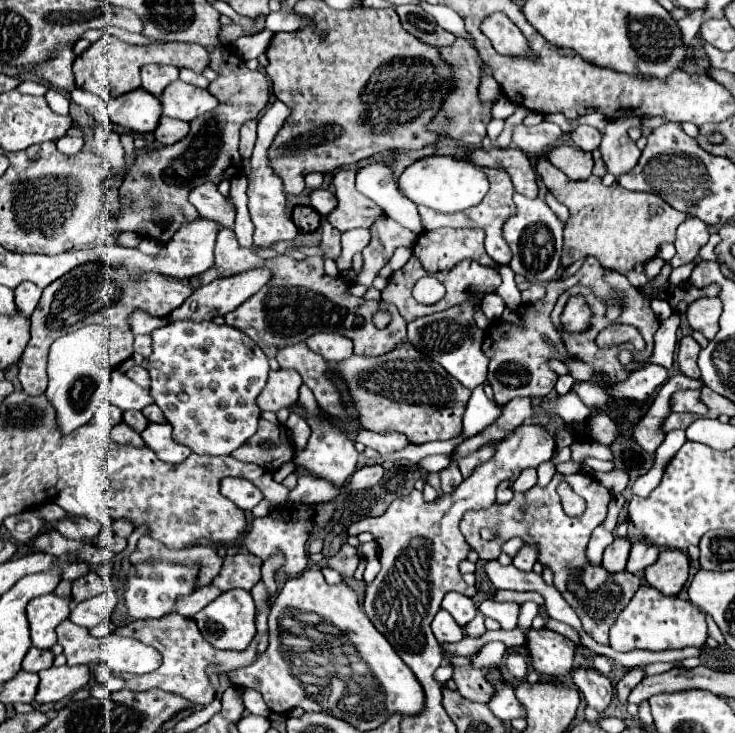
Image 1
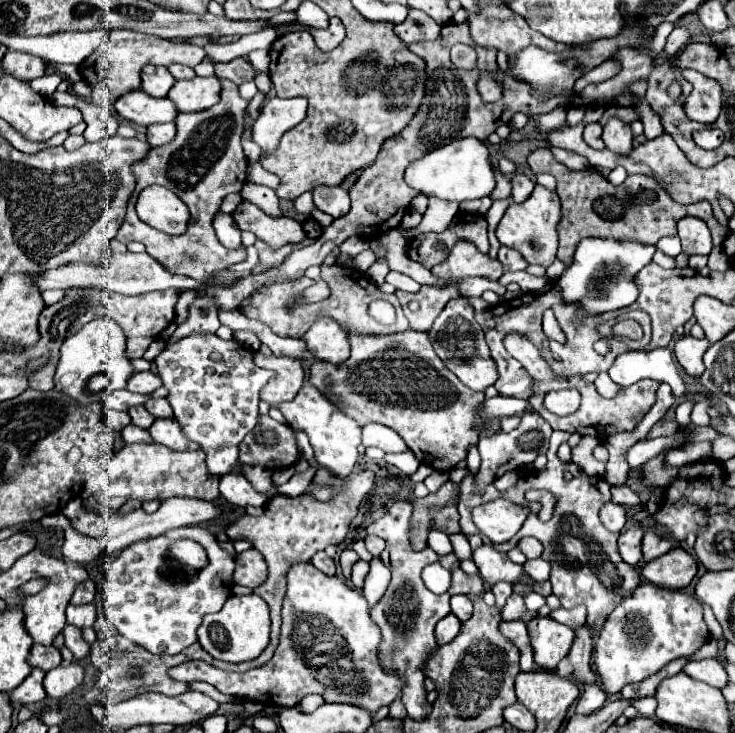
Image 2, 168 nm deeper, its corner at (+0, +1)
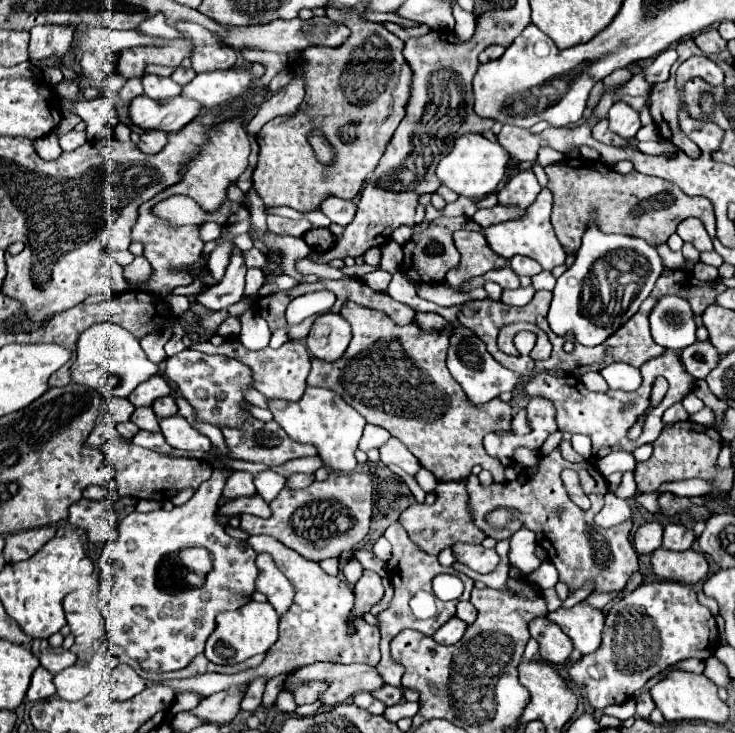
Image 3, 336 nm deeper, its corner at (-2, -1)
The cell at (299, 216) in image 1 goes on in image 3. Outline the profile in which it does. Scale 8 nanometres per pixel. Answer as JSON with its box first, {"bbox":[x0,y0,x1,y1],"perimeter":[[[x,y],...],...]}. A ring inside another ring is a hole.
{"bbox":[304,228,336,254],"perimeter":[[[314,228],[314,230],[304,234],[304,242],[310,246],[312,252],[322,254],[322,252],[326,252],[326,250],[330,250],[334,246],[336,236],[328,228]]]}

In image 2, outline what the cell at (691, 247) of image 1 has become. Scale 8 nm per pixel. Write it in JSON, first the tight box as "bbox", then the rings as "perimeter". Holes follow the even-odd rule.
{"bbox":[678,218,712,254],"perimeter":[[[682,218],[678,222],[678,238],[682,240],[682,252],[692,254],[710,254],[712,238],[708,226],[700,218]]]}

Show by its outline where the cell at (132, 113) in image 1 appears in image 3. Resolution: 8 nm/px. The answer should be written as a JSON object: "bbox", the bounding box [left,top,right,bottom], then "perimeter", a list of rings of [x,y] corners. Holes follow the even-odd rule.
{"bbox":[130,96,202,132],"perimeter":[[[138,96],[130,102],[130,120],[142,130],[162,130],[178,132],[202,112],[202,104],[186,96],[174,96],[170,100],[152,100],[148,96]]]}

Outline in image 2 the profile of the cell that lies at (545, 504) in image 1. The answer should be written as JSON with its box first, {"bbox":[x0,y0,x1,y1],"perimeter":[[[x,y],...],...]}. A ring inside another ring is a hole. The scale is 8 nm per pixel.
{"bbox":[458,430,640,632],"perimeter":[[[554,430],[552,438],[550,438],[550,448],[548,448],[548,466],[542,472],[530,472],[524,474],[516,486],[508,488],[506,492],[498,492],[492,484],[486,488],[484,494],[474,494],[472,490],[472,474],[468,478],[464,478],[464,482],[460,482],[460,498],[458,498],[458,512],[460,512],[460,530],[466,536],[472,534],[480,534],[478,528],[472,522],[472,508],[496,500],[496,498],[504,498],[510,500],[518,506],[526,506],[524,494],[532,488],[542,488],[542,490],[550,490],[556,498],[556,506],[552,512],[552,518],[548,522],[538,520],[538,516],[534,514],[534,508],[528,508],[530,514],[526,518],[526,522],[522,524],[522,528],[518,530],[518,534],[504,544],[492,544],[492,548],[500,550],[500,552],[508,552],[516,546],[516,540],[522,536],[534,536],[542,542],[544,546],[544,560],[550,562],[550,582],[552,582],[552,594],[558,596],[558,600],[562,602],[564,608],[574,608],[584,604],[588,610],[586,616],[586,626],[592,632],[600,632],[604,628],[604,622],[608,618],[608,614],[624,600],[628,598],[628,594],[632,594],[632,590],[636,590],[636,586],[640,586],[640,574],[636,572],[634,566],[626,564],[616,548],[616,540],[618,534],[608,532],[600,518],[600,506],[604,506],[604,502],[610,502],[610,486],[608,482],[604,482],[604,478],[600,476],[588,476],[580,466],[576,466],[574,462],[560,462],[556,456],[558,450],[558,442],[568,442],[570,440],[570,432],[564,430]],[[564,472],[574,474],[572,482],[564,482]]]}

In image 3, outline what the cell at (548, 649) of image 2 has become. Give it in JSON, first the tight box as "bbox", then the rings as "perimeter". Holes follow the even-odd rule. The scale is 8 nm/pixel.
{"bbox":[530,618,572,664],"perimeter":[[[536,618],[530,622],[530,634],[532,638],[540,644],[540,656],[542,660],[550,664],[562,664],[570,658],[572,640],[558,628],[558,624],[546,620],[546,618]]]}

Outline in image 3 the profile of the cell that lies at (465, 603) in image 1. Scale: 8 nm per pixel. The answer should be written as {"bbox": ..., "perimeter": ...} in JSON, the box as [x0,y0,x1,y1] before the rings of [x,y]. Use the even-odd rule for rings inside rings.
{"bbox":[456,602,476,624],"perimeter":[[[458,602],[458,612],[456,616],[464,620],[466,624],[472,624],[476,620],[476,608],[470,602]]]}

